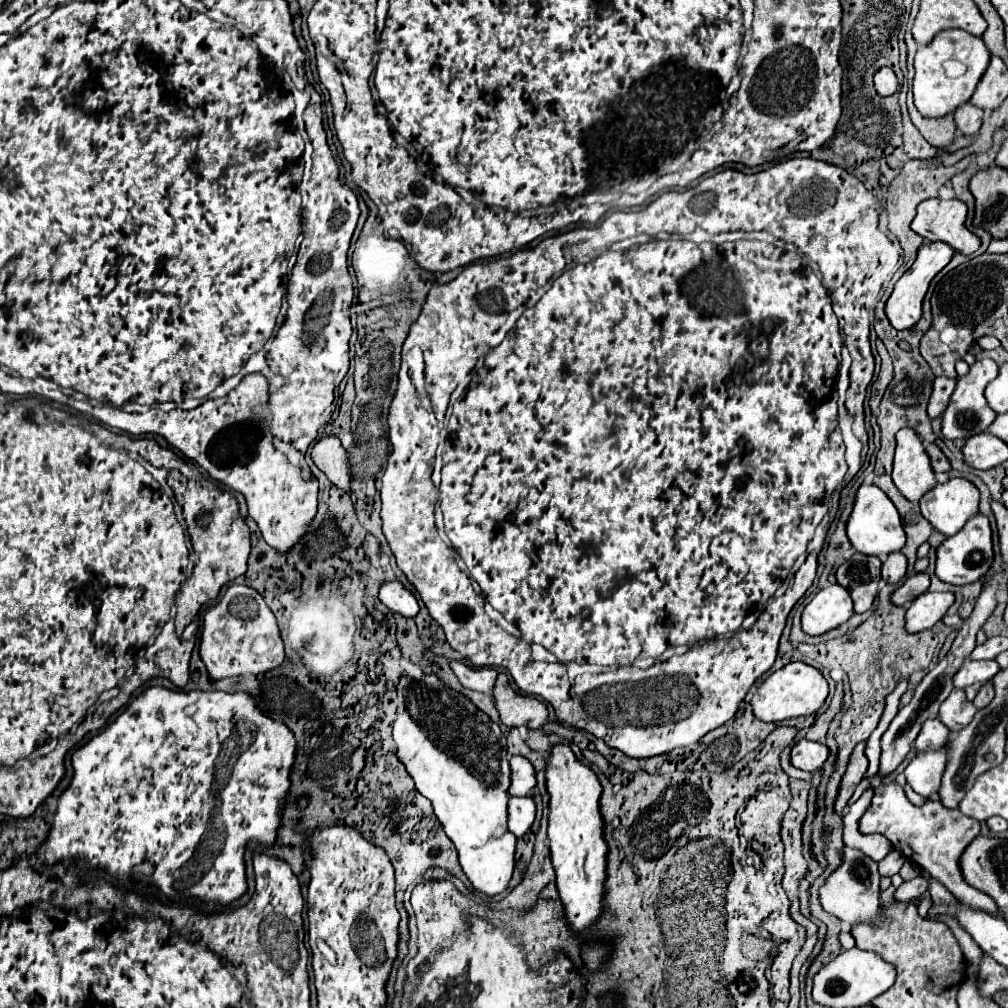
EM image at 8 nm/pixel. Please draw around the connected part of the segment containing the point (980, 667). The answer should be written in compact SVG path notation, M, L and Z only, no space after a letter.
M964 661L958 673L952 677L956 689L964 689L972 683L986 683L1000 671L996 661Z

